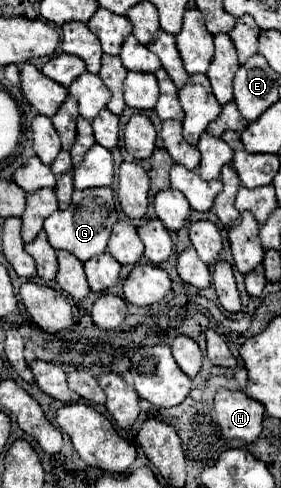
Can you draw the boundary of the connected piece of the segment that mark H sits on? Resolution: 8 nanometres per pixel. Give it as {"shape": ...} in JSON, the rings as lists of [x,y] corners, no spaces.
{"shape":[[[220,389],[214,399],[216,423],[226,439],[242,439],[254,443],[262,431],[264,407],[244,391]]]}

